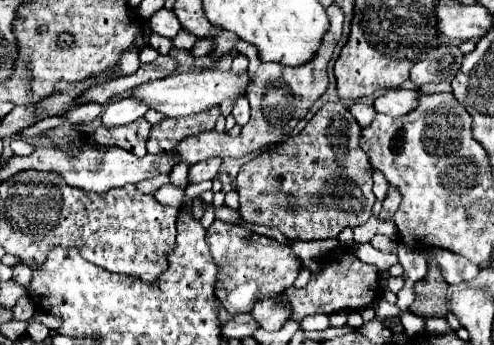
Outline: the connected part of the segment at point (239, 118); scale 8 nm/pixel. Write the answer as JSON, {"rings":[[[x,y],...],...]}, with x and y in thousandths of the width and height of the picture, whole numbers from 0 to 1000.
{"rings":[[[498,278],[484,284],[472,307],[470,333],[482,362],[492,368],[506,345],[508,313]]]}

